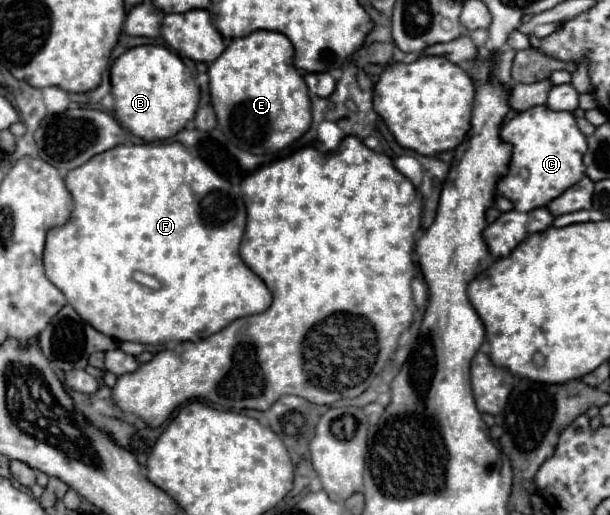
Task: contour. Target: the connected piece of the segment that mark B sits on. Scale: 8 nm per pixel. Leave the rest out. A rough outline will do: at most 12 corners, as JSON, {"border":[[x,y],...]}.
{"border":[[161,45],[111,65],[114,117],[161,141],[193,117],[199,87]]}

